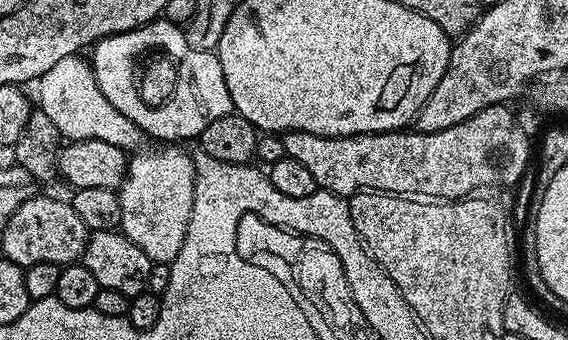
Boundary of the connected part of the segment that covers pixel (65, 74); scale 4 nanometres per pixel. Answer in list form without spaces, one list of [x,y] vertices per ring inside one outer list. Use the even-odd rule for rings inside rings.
[[[79,55],[61,59],[39,78],[37,88],[37,109],[45,112],[60,131],[79,129],[78,139],[101,139],[101,143],[113,143],[113,147],[121,147],[125,151],[138,150],[144,144],[145,135],[137,123],[133,123],[133,119],[125,119],[125,115],[121,115],[121,111],[117,111],[117,107],[113,107],[105,95],[101,95],[101,87],[95,82],[90,60]]]

